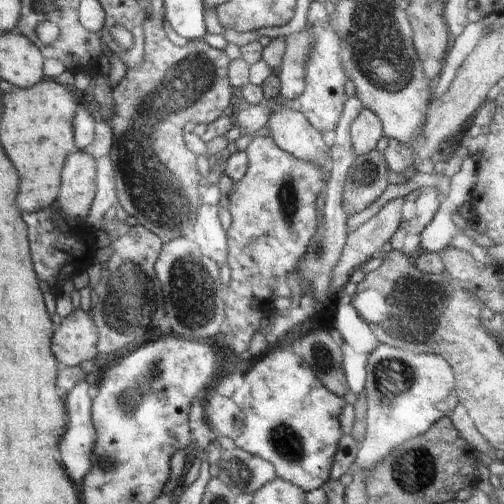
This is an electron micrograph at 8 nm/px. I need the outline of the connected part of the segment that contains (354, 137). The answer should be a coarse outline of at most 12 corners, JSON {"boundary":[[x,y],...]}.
{"boundary":[[362,109],[350,127],[356,157],[385,135],[379,117]]}

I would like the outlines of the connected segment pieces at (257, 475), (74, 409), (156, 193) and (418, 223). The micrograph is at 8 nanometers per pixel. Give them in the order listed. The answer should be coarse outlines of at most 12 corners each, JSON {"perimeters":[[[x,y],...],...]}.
{"perimeters":[[[238,447],[223,450],[219,477],[236,496],[277,477],[273,464]],[[90,384],[70,394],[70,430],[62,442],[74,482],[92,472],[99,432]],[[150,15],[115,86],[121,205],[165,243],[204,204],[186,126],[238,89],[230,56]],[[423,187],[414,201],[415,217],[403,224],[408,234],[421,234],[434,218],[442,196]]]}

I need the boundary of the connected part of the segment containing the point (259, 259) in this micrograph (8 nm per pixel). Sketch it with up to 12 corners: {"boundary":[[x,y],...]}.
{"boundary":[[251,138],[228,199],[244,356],[319,226],[322,167]]}

